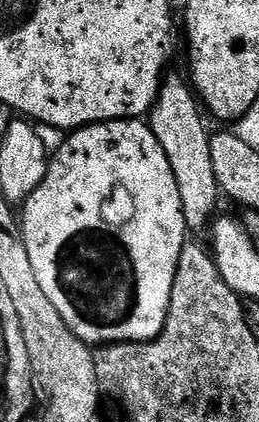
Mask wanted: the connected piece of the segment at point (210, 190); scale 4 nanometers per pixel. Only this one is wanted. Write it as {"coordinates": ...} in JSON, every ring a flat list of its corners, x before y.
{"coordinates":[[170,78,164,79,161,84,159,96,149,116,149,125,173,164,187,226,195,232,212,223,217,202,221,199,212,160,213,134,212,131,209,132,209,124,212,125,213,120,210,111,203,105,202,99,195,95,188,81,186,83,181,78]]}

